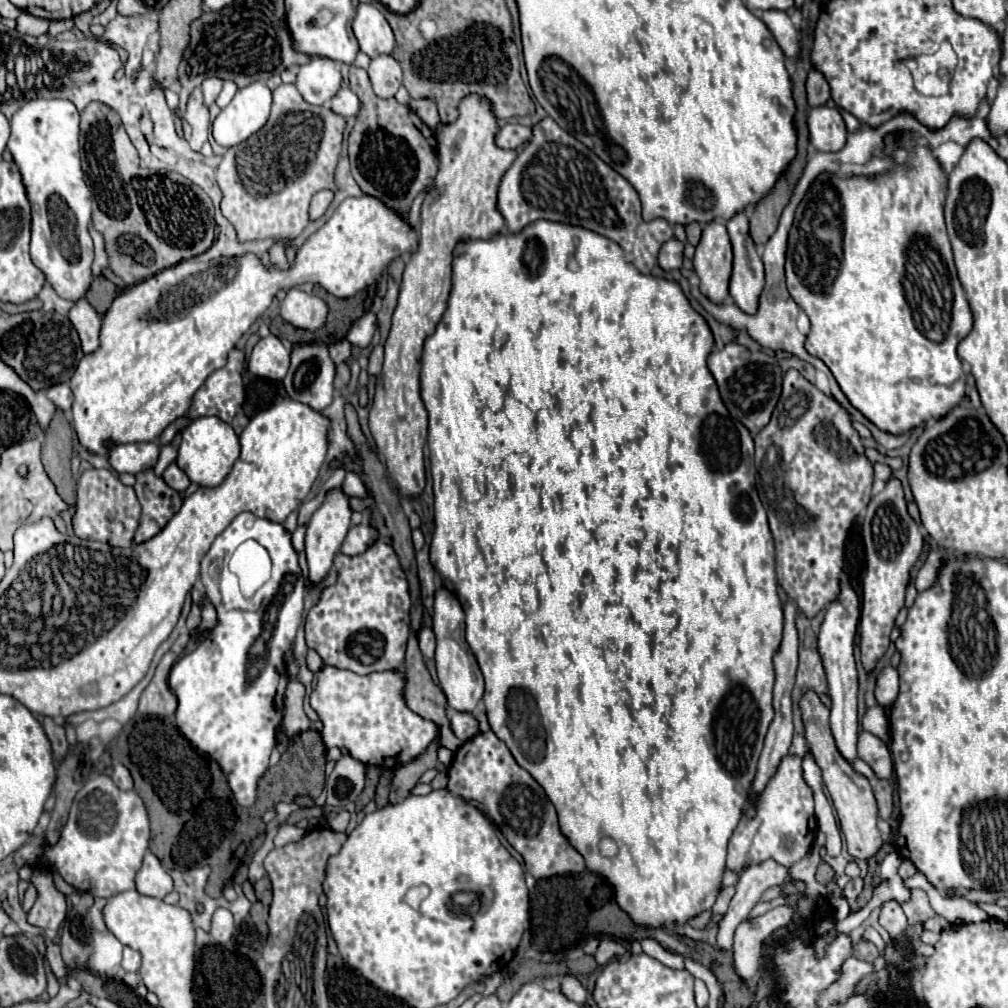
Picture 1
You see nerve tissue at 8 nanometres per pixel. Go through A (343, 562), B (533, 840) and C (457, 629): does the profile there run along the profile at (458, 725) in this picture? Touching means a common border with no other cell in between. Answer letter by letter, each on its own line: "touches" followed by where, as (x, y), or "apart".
A: apart
B: touches (470, 738)
C: touches (461, 711)

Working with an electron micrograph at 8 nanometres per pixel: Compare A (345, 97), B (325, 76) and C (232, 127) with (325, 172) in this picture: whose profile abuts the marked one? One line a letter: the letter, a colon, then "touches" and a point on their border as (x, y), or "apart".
A: touches (335, 112)
B: touches (305, 99)
C: touches (261, 127)

